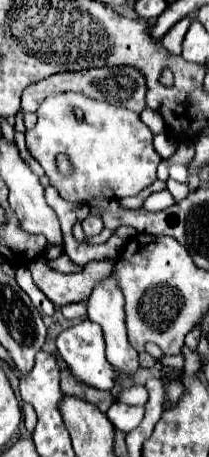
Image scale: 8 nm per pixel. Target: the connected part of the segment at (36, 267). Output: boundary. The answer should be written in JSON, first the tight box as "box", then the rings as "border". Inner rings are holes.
{"box":[27,258,113,306],"border":[[[37,258],[27,264],[27,268],[33,274],[35,284],[39,290],[57,306],[65,306],[71,302],[85,302],[93,288],[99,286],[113,270],[113,260],[103,258],[99,262],[89,262],[83,266],[81,272],[73,274],[61,274],[57,270],[47,268],[45,258]]]}

